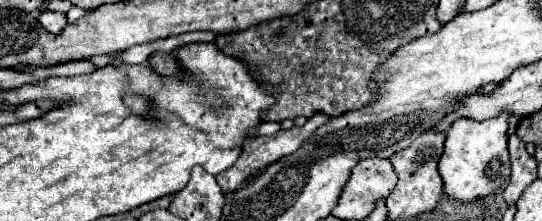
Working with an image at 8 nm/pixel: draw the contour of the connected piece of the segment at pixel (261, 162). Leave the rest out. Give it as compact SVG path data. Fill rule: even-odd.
M315 113L311 119L307 119L307 123L305 123L303 127L293 127L293 129L289 129L289 131L283 131L283 129L281 129L281 131L277 131L275 135L269 135L269 137L249 139L249 141L245 143L245 147L243 147L243 151L241 151L237 163L235 163L233 167L229 167L227 171L215 175L215 179L217 179L217 183L221 185L223 193L233 193L233 191L237 191L239 187L243 187L243 183L247 183L247 179L251 179L251 177L253 177L255 173L259 173L263 167L267 167L267 165L271 165L273 161L281 159L283 155L289 155L289 153L293 153L295 149L299 149L299 145L301 145L305 139L309 139L309 135L311 135L317 127L321 127L323 123L327 123L327 121L329 121L329 115L325 115L325 113Z

